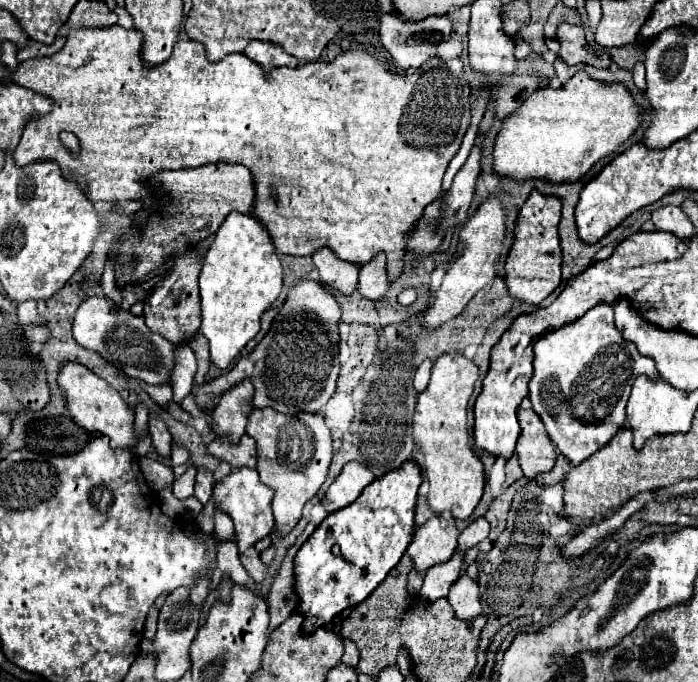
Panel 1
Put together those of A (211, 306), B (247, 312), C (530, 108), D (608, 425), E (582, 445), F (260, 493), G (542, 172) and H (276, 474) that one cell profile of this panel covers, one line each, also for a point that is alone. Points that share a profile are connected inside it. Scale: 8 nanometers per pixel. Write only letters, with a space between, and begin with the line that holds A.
A B
C G
D E
F
H

